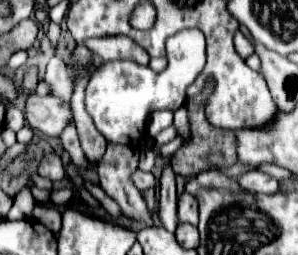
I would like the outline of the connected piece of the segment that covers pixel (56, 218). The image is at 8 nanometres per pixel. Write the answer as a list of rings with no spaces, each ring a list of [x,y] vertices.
[[[42,203],[36,204],[32,218],[44,224],[54,234],[57,234],[61,229],[61,214],[54,207],[45,205]]]

